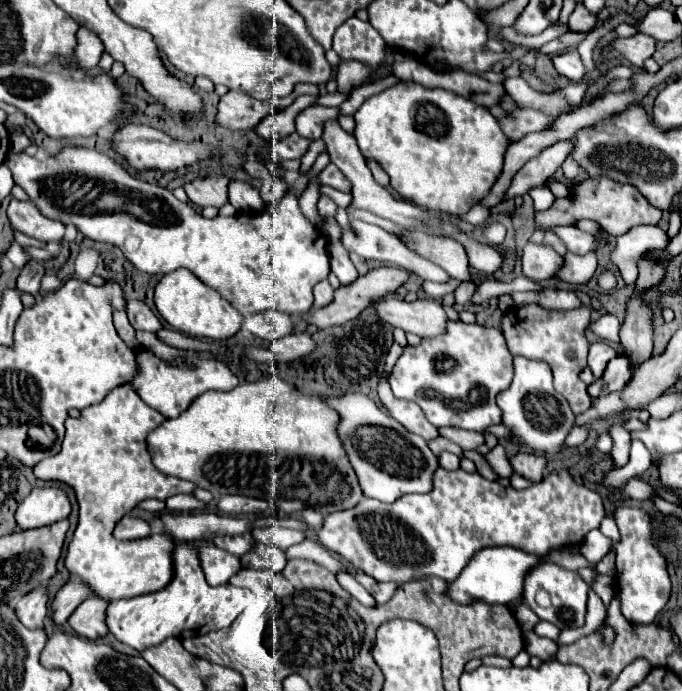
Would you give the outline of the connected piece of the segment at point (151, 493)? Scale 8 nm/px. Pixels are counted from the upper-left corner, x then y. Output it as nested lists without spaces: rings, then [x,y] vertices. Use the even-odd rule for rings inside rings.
[[[132,384],[116,386],[112,392],[108,392],[106,400],[88,406],[82,410],[80,418],[68,418],[66,420],[66,438],[62,442],[62,450],[52,456],[44,458],[40,464],[34,466],[34,474],[40,480],[60,480],[66,482],[76,490],[78,504],[80,504],[80,520],[78,528],[74,532],[74,540],[68,546],[66,554],[66,568],[70,574],[80,576],[96,596],[102,596],[106,600],[120,600],[120,598],[134,598],[140,594],[150,594],[160,588],[166,588],[174,576],[172,568],[172,552],[174,552],[174,538],[168,534],[150,534],[148,538],[140,540],[116,540],[112,536],[112,528],[122,518],[122,514],[128,514],[132,508],[136,508],[138,502],[148,498],[168,498],[178,492],[192,492],[196,486],[190,480],[180,480],[174,476],[162,474],[150,458],[146,436],[164,422],[166,418],[150,408],[134,390]]]

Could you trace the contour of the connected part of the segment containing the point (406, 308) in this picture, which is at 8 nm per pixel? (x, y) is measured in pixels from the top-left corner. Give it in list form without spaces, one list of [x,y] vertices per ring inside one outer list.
[[[382,298],[372,302],[380,320],[412,332],[418,336],[438,336],[446,330],[444,308],[434,300],[414,300],[404,302],[398,298]]]

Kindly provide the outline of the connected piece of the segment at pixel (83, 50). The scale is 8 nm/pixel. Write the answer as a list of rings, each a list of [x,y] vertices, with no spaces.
[[[80,28],[78,32],[78,46],[76,46],[76,56],[82,62],[84,70],[96,68],[100,62],[100,56],[104,54],[104,44],[100,38],[96,38],[96,32],[90,32],[90,28]]]

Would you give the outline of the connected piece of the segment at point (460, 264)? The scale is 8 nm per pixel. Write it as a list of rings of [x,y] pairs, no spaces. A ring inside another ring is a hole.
[[[404,230],[400,234],[400,240],[412,248],[418,256],[424,256],[426,260],[432,260],[440,268],[444,268],[452,278],[458,278],[462,282],[482,282],[478,274],[470,272],[470,264],[466,260],[466,250],[460,242],[452,238],[436,238],[418,230]]]

